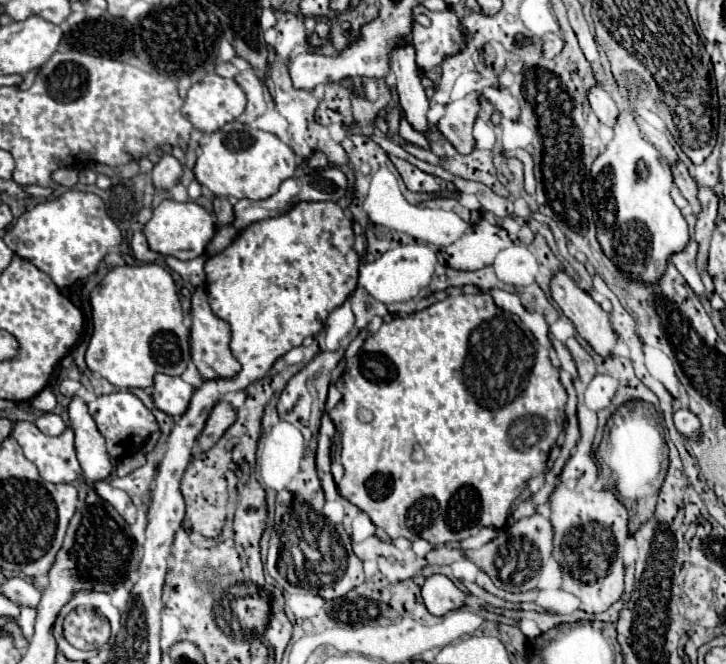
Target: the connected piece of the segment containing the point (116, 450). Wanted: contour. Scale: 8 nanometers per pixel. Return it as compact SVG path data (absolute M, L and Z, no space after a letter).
M116 391L116 393L108 393L108 395L100 395L94 401L88 403L88 411L92 415L92 419L96 421L98 431L102 433L102 437L106 439L108 445L108 453L118 459L124 455L130 455L134 451L138 451L138 447L148 439L150 433L158 431L158 421L156 417L144 407L144 403L132 395L130 391Z

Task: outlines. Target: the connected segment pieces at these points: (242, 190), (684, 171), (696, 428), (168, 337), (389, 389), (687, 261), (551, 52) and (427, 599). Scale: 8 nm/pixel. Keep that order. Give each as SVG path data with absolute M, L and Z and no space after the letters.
M238 121L226 123L222 129L210 133L200 149L202 153L192 171L196 181L208 187L216 197L232 195L236 199L266 199L296 171L294 153L288 145L272 133L252 129Z
M682 163L672 165L672 173L674 173L674 183L680 189L680 193L688 199L694 213L700 213L702 207L700 207L700 201L698 201L698 185L696 185L694 177L688 173L688 167L682 165Z
M680 409L674 413L674 425L686 439L702 439L700 437L700 419L688 409Z
M118 265L110 269L104 281L92 289L90 293L92 305L92 323L94 333L86 351L86 365L92 373L108 379L118 389L134 389L134 387L152 387L154 373L164 375L182 375L190 361L190 343L188 329L184 325L184 312L180 307L176 285L170 273L156 265Z
M482 293L478 295L448 295L444 301L438 301L414 315L396 317L380 327L374 335L370 335L362 349L346 361L344 373L336 387L342 393L342 401L328 413L340 439L340 457L344 465L344 477L338 485L342 497L360 507L376 527L382 527L388 537L406 537L414 541L416 537L426 539L432 545L442 545L450 541L462 541L470 535L476 535L482 527L504 527L510 507L514 499L524 491L528 479L536 473L542 473L550 455L550 449L556 445L558 435L564 431L566 423L566 389L560 381L560 369L556 369L548 357L548 349L544 349L534 335L524 327L522 319L514 313L506 313L504 309L490 307Z
M690 239L688 247L684 247L684 251L678 251L676 255L672 255L670 261L676 265L676 269L682 273L682 277L694 289L694 293L702 297L704 285L702 285L702 279L696 271L696 251L698 251L698 243L696 243L696 239Z
M548 33L542 37L542 41L544 41L544 45L542 45L544 57L556 57L556 53L560 53L564 49L564 41L560 39L560 35Z
M430 575L422 585L422 599L432 615L442 617L452 609L462 607L466 603L466 593L462 593L448 577Z

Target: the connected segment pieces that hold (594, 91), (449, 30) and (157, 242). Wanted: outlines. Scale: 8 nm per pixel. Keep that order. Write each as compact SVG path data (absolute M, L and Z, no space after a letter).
M596 83L588 91L588 101L590 101L590 107L596 113L596 117L602 123L606 123L606 125L612 127L614 121L616 121L616 115L618 115L618 107L616 107L612 95L608 91L604 91L604 87L600 83Z
M416 7L412 11L414 15L426 13L430 17L430 27L422 27L420 23L412 21L412 43L416 45L418 51L418 71L438 71L440 63L464 51L466 47L466 33L462 29L462 23L452 7L446 11L428 11L426 7Z
M164 199L154 209L152 219L144 225L144 235L148 239L150 249L162 255L178 257L178 259L194 259L204 255L204 249L210 243L214 233L216 233L216 225L212 221L212 215L196 201L178 203L174 199Z

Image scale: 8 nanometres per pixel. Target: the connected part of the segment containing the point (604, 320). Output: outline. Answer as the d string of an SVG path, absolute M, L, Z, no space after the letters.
M558 269L550 281L550 291L552 291L552 299L558 303L558 307L564 311L564 315L574 323L576 331L580 337L584 337L594 349L598 355L610 355L614 351L614 345L616 345L616 333L610 325L610 319L608 319L608 313L592 299L590 293L586 293L584 289L578 287L578 283L574 281L574 277L564 271L564 269Z

